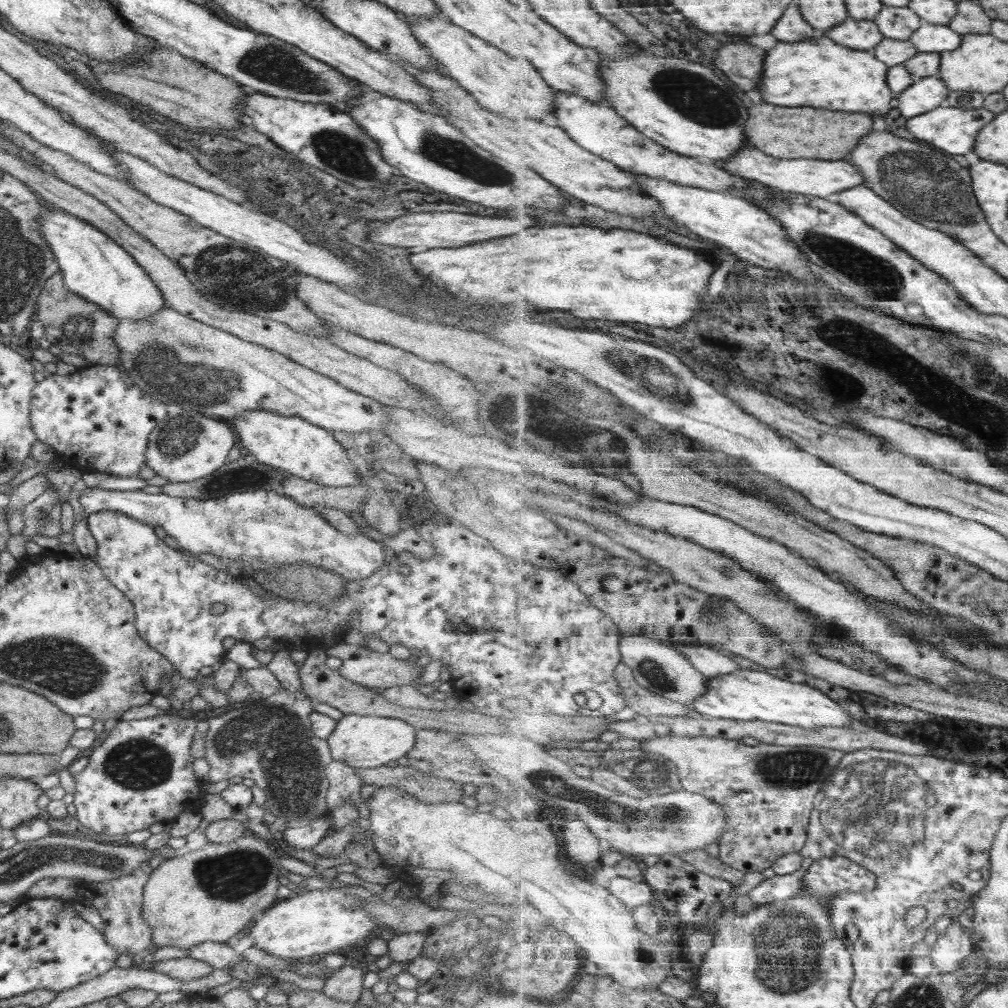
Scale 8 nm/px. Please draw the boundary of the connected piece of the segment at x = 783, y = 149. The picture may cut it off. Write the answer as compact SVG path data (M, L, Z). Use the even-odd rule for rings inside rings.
M774 104L754 106L750 108L750 114L750 126L746 125L747 144L750 142L776 158L844 160L854 152L858 142L874 130L874 118L870 114L848 114L818 108L800 110Z

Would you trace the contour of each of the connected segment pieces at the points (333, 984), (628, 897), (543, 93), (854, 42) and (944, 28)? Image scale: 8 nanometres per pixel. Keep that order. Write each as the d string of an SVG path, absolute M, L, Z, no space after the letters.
M342 965L339 969L332 970L332 974L325 979L322 993L343 1003L356 1003L364 988L365 972L366 969L362 967Z
M617 876L611 880L608 888L632 909L649 904L657 896L655 888L645 879L635 880Z
M406 13L398 15L410 26L414 38L418 38L422 46L426 46L434 62L472 94L482 107L510 119L540 119L544 122L554 122L558 109L557 92L529 58L520 61L518 58L510 57L508 53L456 26L440 13L426 17Z
M852 17L825 34L844 46L868 51L874 50L887 37L876 21L859 21Z
M927 22L911 38L911 41L920 49L920 52L941 52L958 50L965 35L954 30L949 24L941 25Z

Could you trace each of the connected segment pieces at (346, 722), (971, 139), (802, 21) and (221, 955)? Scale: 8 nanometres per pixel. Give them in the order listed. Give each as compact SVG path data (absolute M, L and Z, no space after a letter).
M348 714L337 721L334 732L326 742L333 760L345 763L354 769L372 769L406 757L415 746L416 732L416 727L399 718Z
M938 108L930 114L922 114L916 118L909 119L906 128L919 140L928 140L934 142L934 146L944 148L950 154L958 154L960 158L968 152L975 152L977 150L978 138L980 132L986 128L986 124L990 124L996 118L996 112L982 108L975 108L974 110L964 110L964 108Z
M794 2L794 6L790 6L790 10L786 12L786 18L782 18L782 22L778 22L778 26L774 28L774 36L780 38L782 42L802 42L802 40L810 40L816 34L816 28L806 20L802 9L798 2Z
M202 942L190 947L187 951L188 957L206 962L215 969L221 968L228 972L243 959L240 954L235 953L232 947L221 942Z

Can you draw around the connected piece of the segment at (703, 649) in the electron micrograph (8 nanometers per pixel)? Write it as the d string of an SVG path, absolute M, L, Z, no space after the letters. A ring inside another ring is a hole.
M676 644L676 647L690 658L696 669L712 678L720 678L742 670L742 666L728 656L719 652L719 648L708 646L686 646Z

